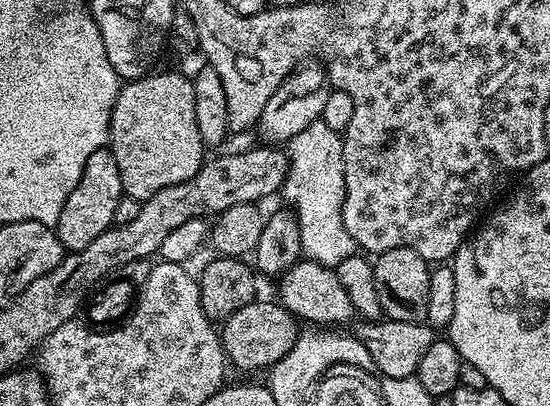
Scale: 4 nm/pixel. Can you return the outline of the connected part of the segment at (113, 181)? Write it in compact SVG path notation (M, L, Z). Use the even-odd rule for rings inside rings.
M108 147L95 150L91 158L87 158L87 166L83 166L83 174L79 178L79 186L67 194L67 202L63 202L63 214L59 214L59 222L55 225L55 231L59 242L69 252L83 250L103 230L112 228L115 218L115 205L122 196L121 179L119 178L119 166L115 162L112 151Z

